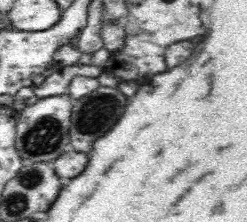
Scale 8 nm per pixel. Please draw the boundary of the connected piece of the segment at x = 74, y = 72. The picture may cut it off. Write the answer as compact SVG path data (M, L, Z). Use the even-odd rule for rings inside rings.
M72 64L60 67L50 74L38 87L33 88L38 98L52 97L58 94L68 94L72 79L78 76L98 78L101 69L93 64Z

